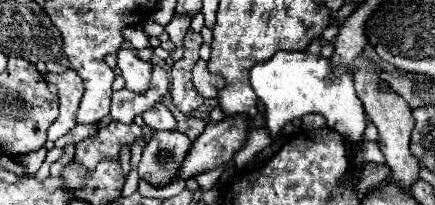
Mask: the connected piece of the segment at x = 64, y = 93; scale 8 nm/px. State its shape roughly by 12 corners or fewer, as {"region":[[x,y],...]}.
{"region":[[77,71],[47,73],[59,87],[59,119],[49,127],[55,141],[73,129],[83,83]]}

